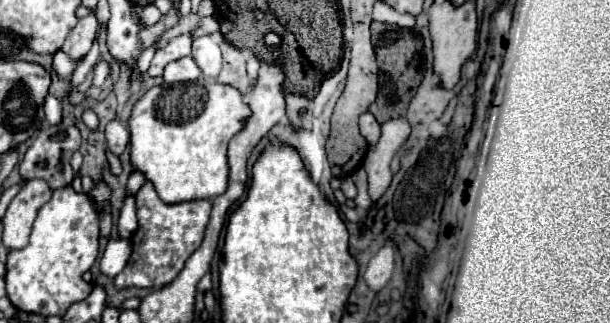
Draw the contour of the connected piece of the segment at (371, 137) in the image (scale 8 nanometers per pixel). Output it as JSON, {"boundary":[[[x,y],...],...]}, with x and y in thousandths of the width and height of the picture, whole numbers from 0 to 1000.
{"boundary":[[[605,347],[592,353],[589,396],[592,396],[592,415],[595,415],[595,427],[602,433],[605,452],[618,446],[618,433],[621,433],[621,384],[618,384],[618,372],[615,372],[611,353],[605,353]]]}

